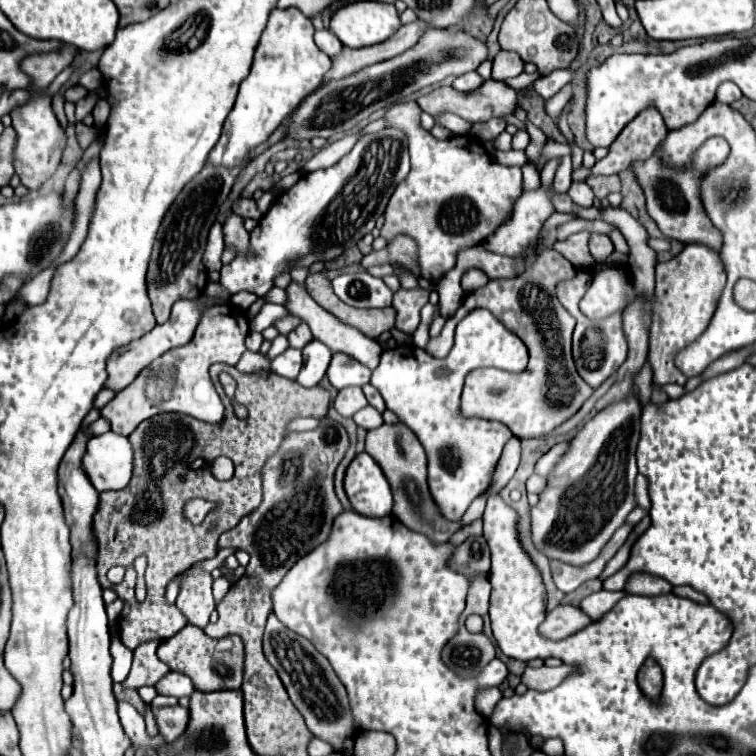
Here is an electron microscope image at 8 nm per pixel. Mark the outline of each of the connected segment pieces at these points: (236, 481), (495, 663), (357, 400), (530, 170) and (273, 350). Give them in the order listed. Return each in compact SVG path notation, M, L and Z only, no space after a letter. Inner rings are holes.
M213 364L211 378L225 404L223 420L207 424L187 414L157 414L147 418L129 436L133 446L131 482L123 490L99 494L99 506L93 516L93 532L99 546L97 578L103 588L113 588L125 602L119 614L119 638L129 650L135 650L139 644L153 638L167 640L187 624L185 616L175 606L165 604L165 588L171 578L197 564L201 558L213 558L217 554L219 534L233 528L261 504L261 468L283 442L287 422L297 416L327 416L329 392L321 386L303 388L295 380L277 376L271 370L243 374L227 364ZM221 372L235 378L235 400L249 410L245 420L239 420L233 414L233 406L219 382ZM217 456L227 456L235 464L235 474L227 482L219 482L211 474L211 464ZM189 498L217 500L221 506L211 510L199 526L193 526L183 518L183 504ZM141 554L149 560L145 570L147 598L137 602L137 572L131 564ZM111 566L127 568L123 582L117 586L111 586L105 576Z
M495 658L481 672L479 686L499 686L507 678L507 674L507 666L499 658Z
M353 386L353 388L343 388L339 390L337 394L337 400L335 400L335 410L345 416L345 418L351 418L357 410L361 410L363 406L367 406L367 400L365 400L365 394L359 386Z
M531 164L523 166L523 186L525 186L525 190L535 190L539 186L539 174L535 172L535 168Z
M277 336L273 342L271 342L271 348L269 348L269 352L265 354L269 360L273 360L277 354L281 354L281 352L285 352L289 348L289 342L287 342L287 338L285 336Z

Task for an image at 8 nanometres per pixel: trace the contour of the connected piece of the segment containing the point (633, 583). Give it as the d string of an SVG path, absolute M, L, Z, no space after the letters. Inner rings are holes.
M633 574L629 576L629 584L623 588L627 594L641 594L641 596L659 596L671 592L671 584L657 576L649 574Z

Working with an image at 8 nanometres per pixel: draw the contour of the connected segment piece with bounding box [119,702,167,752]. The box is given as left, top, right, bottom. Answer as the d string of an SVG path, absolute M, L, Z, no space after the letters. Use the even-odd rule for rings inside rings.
M119 702L119 718L121 718L123 730L127 732L127 738L131 740L131 744L137 744L139 748L153 748L155 752L159 752L159 748L167 744L163 740L163 736L149 736L147 734L143 716L131 704Z

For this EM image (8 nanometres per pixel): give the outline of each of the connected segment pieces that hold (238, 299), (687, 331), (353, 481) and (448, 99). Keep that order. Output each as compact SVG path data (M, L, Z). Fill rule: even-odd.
M247 290L237 292L237 294L231 296L231 304L237 306L237 308L241 308L241 310L247 310L255 300L257 300L257 296L253 292L247 292Z
M687 244L685 250L677 258L657 264L657 284L655 284L655 302L653 302L653 320L651 320L651 330L649 330L649 356L647 356L647 362L653 372L653 384L657 384L657 386L665 386L665 384L685 386L687 378L675 366L675 356L681 348L689 346L697 336L701 336L703 330L709 326L709 320L713 318L713 312L717 308L717 302L719 302L723 288L725 288L723 262L721 262L719 254L707 246Z
M361 452L345 472L345 492L355 512L363 516L389 516L393 508L391 488L377 462Z
M487 80L481 88L477 88L475 92L457 92L455 88L451 86L441 86L441 88L435 88L433 92L417 98L417 104L423 112L431 114L431 116L437 116L441 112L453 112L457 116L461 116L463 120L467 120L469 124L477 124L477 122L487 122L487 114L493 116L493 118L501 118L501 116L507 116L507 114L513 114L519 106L517 102L517 90L509 88L507 84L503 82L497 82L497 80Z

